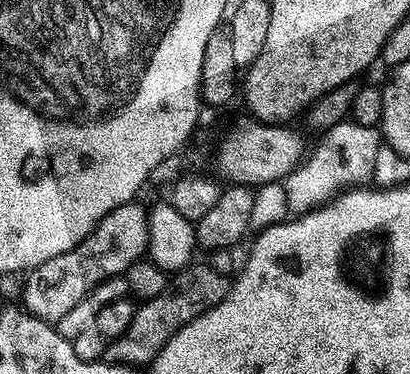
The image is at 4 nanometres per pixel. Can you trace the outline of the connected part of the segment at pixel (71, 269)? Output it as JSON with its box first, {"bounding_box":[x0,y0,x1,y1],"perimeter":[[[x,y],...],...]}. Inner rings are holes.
{"bounding_box":[21,202,149,325],"perimeter":[[[138,202],[121,204],[119,208],[110,211],[72,250],[60,254],[57,258],[48,258],[48,262],[44,262],[40,267],[33,269],[25,277],[25,280],[27,279],[26,285],[22,288],[23,301],[21,300],[21,303],[26,311],[45,320],[47,324],[57,325],[58,320],[64,318],[64,314],[68,314],[68,310],[72,310],[72,306],[76,306],[76,302],[80,302],[80,298],[87,296],[97,284],[113,276],[126,274],[134,263],[147,255],[147,244],[149,242],[147,217],[147,209],[142,209]]]}

